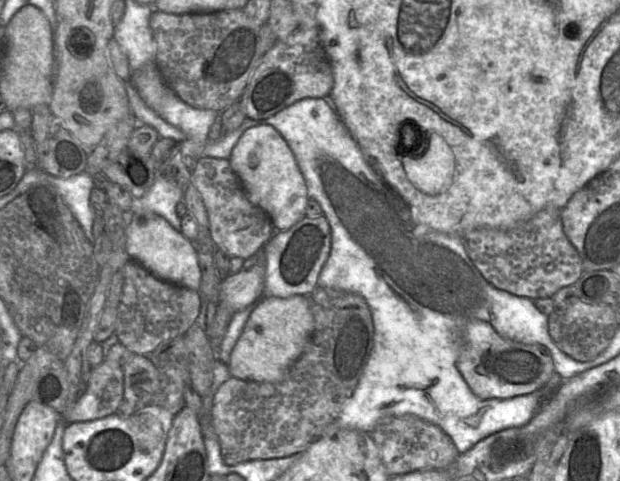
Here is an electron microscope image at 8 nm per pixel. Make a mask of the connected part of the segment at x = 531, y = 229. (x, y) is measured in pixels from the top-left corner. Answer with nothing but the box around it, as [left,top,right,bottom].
[462,207,584,301]

